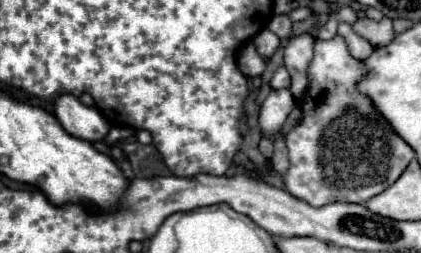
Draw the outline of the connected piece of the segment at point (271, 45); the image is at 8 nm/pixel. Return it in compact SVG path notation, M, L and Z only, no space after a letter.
M261 30L255 38L253 38L253 42L255 42L255 46L257 46L257 52L263 56L263 58L269 58L269 56L273 56L273 52L279 48L279 44L281 44L281 40L271 32L271 30Z

